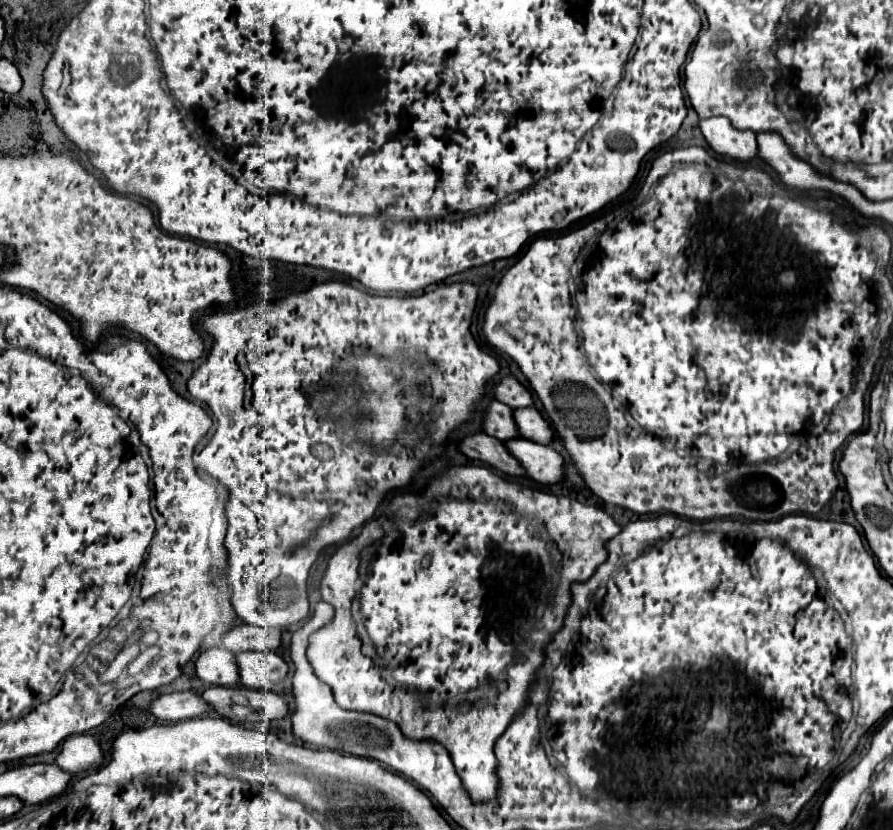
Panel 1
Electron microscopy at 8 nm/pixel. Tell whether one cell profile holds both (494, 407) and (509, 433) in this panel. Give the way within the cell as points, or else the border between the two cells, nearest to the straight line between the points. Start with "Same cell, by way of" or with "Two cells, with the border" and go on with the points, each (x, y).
Same cell, by way of (492, 415)

